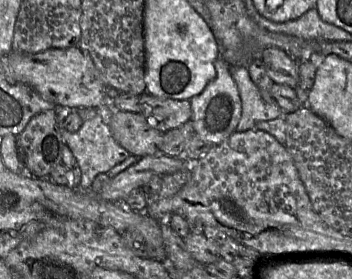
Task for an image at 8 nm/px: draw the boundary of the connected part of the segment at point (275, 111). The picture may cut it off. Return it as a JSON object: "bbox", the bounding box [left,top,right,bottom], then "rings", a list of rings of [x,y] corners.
{"bbox":[228,63,283,132],"rings":[[[231,63],[228,65],[241,97],[241,118],[236,127],[237,132],[255,129],[257,122],[276,119],[283,115],[275,100],[265,101],[262,98],[246,66]]]}

